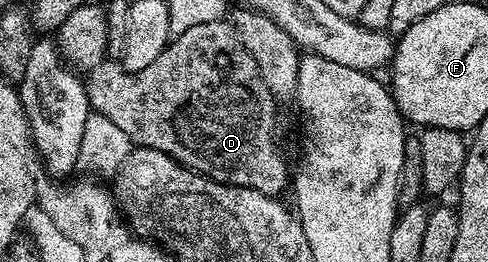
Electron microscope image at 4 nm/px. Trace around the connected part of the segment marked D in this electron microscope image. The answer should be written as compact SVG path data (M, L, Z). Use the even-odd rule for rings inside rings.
M209 21L171 38L164 53L160 53L148 69L126 71L117 58L107 57L100 66L88 72L84 82L91 112L120 125L134 147L160 149L160 153L168 153L168 157L183 167L199 171L217 183L256 189L271 197L281 196L285 187L287 190L286 159L274 140L279 104L268 85L264 85L264 77L260 77L252 53L244 49L244 41L238 36L233 22Z

